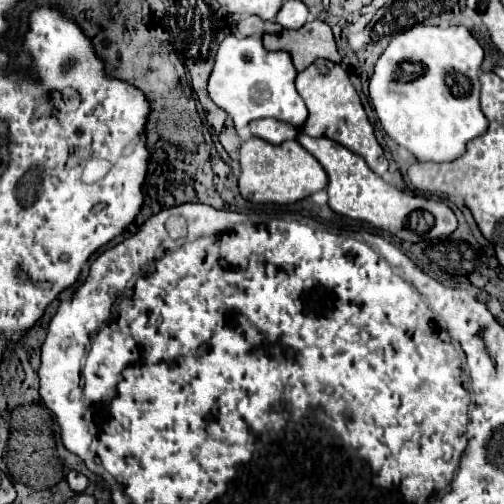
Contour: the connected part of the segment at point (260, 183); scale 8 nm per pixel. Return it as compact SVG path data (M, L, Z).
M252 136L240 146L240 172L240 194L254 204L292 204L326 188L328 184L328 176L320 162L306 148L302 148L298 140L270 144Z

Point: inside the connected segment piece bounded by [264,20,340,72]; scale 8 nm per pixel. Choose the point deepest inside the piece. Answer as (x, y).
(314, 40)

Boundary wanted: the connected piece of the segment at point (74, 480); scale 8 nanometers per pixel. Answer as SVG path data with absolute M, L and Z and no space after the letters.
M76 470L68 472L66 480L68 480L68 484L70 484L70 488L72 488L74 492L84 492L84 488L88 486L88 478L86 478L82 472L76 472Z

